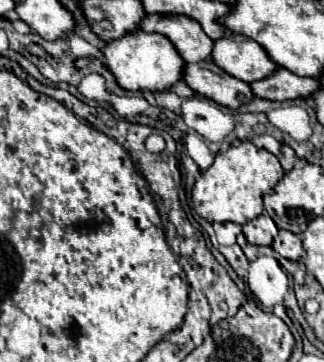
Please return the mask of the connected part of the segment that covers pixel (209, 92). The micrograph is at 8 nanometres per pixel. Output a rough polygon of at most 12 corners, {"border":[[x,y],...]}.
{"border":[[212,60],[184,64],[182,80],[200,96],[238,108],[254,96]]}

